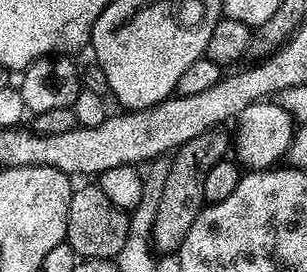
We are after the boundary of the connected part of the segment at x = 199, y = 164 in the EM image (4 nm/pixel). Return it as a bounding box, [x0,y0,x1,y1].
[151,127,230,254]

